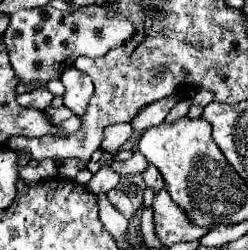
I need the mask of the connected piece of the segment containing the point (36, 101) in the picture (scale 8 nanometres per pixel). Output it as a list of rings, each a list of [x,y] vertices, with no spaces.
[[[39,88],[39,90],[33,90],[29,94],[19,94],[17,96],[17,102],[21,106],[27,106],[27,108],[37,108],[37,110],[45,110],[53,100],[53,94],[47,90],[47,88]]]

